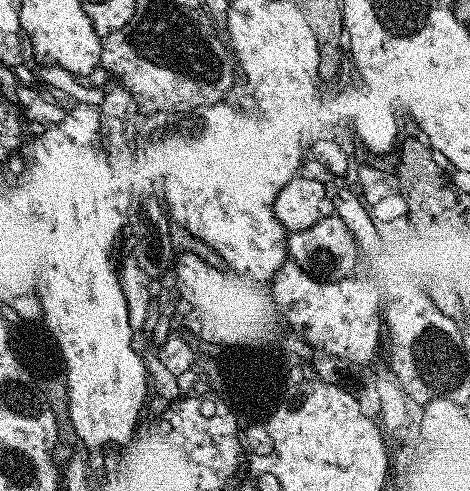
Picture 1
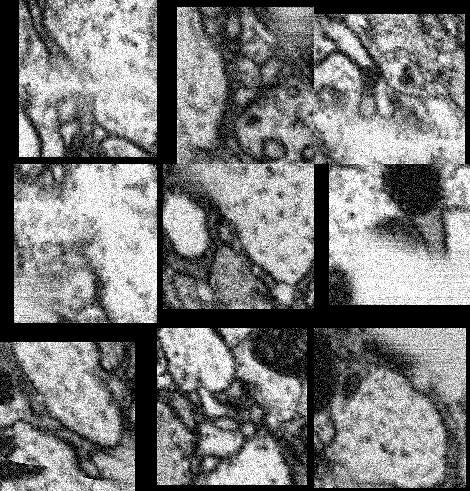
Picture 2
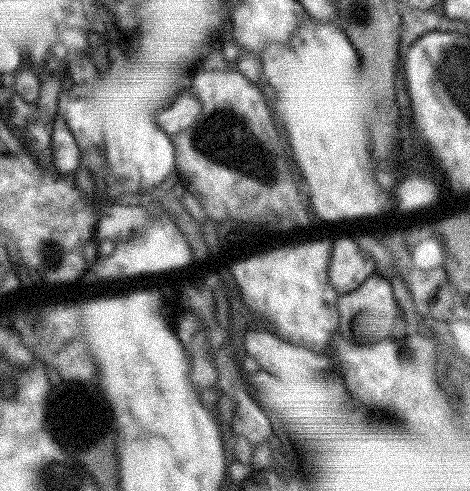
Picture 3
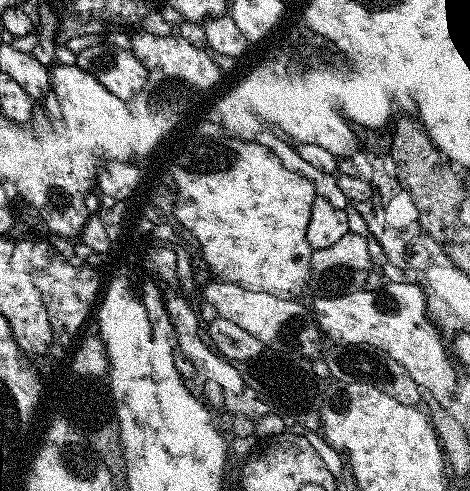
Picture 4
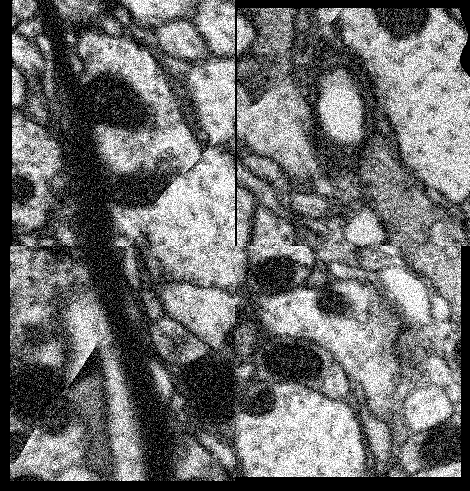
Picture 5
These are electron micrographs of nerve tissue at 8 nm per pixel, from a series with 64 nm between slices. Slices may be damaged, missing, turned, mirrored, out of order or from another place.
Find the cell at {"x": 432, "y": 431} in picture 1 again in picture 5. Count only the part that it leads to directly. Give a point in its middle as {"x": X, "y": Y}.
{"x": 426, "y": 407}

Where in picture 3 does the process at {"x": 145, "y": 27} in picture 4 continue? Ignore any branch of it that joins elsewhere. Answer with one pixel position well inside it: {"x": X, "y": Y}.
{"x": 213, "y": 62}

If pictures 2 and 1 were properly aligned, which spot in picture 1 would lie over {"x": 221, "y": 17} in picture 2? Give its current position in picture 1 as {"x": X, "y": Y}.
{"x": 145, "y": 333}

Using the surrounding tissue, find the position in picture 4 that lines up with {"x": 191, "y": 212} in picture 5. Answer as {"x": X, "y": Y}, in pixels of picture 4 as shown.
{"x": 241, "y": 214}

